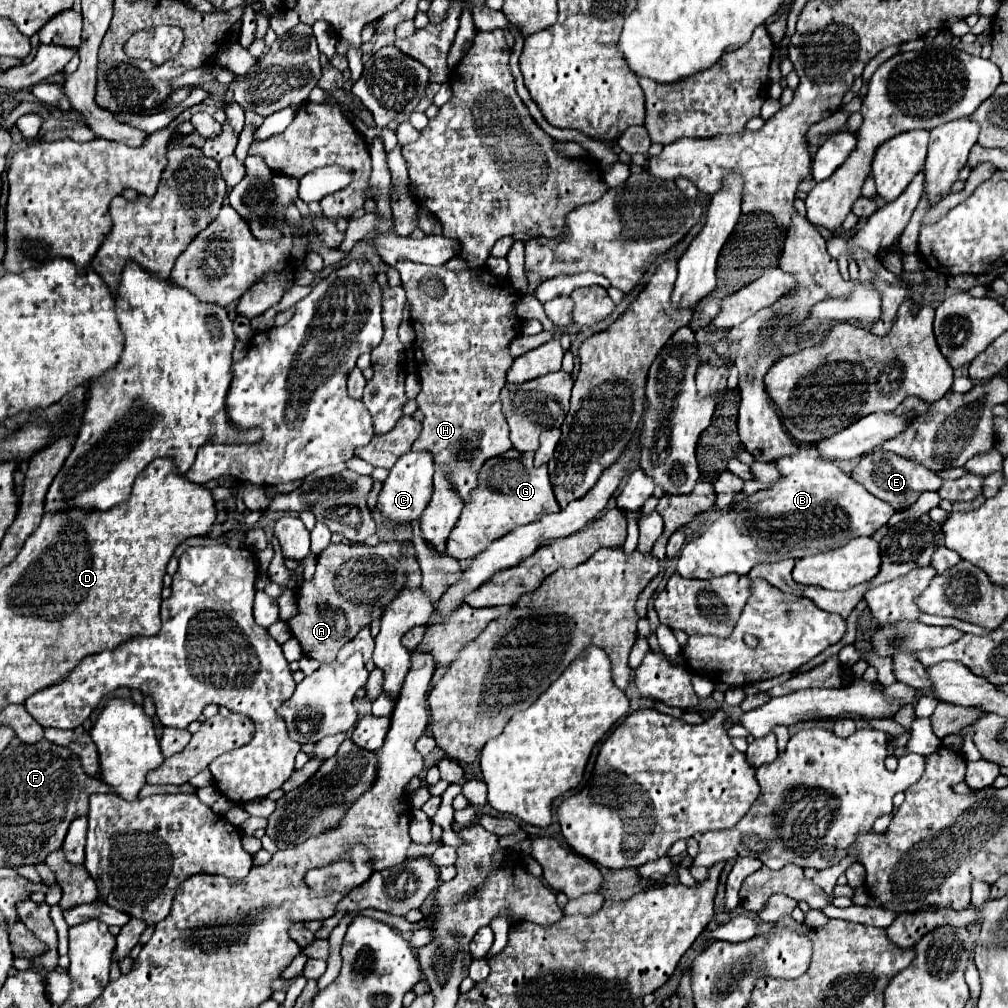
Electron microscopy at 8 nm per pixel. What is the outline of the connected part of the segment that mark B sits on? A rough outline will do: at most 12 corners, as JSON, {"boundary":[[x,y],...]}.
{"boundary":[[815,445],[677,559],[747,575],[871,537],[895,509]]}

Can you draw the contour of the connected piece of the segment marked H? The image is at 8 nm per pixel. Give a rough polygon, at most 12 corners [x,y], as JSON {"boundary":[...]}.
{"boundary":[[399,259],[429,451],[463,503],[511,449],[507,277]]}

